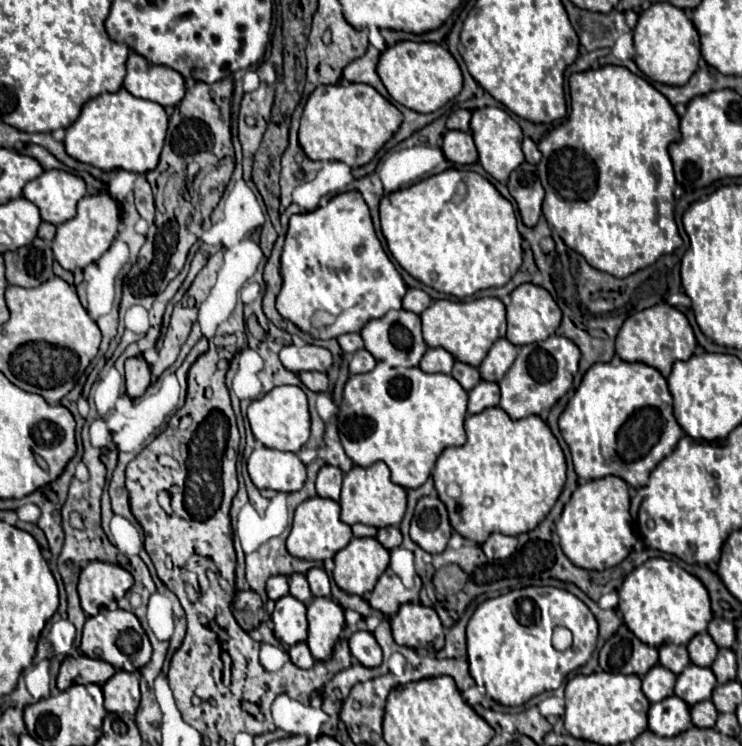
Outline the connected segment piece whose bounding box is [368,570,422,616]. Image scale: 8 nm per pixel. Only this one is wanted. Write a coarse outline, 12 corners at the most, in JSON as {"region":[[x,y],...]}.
{"region":[[384,572],[368,600],[384,616],[394,616],[422,588],[408,590],[402,580]]}

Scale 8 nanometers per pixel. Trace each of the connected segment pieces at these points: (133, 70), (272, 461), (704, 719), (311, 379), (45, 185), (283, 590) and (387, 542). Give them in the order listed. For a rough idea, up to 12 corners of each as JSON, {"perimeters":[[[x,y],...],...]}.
{"perimeters":[[[132,52],[124,88],[144,100],[176,106],[184,78]],[[256,444],[248,474],[258,490],[296,492],[306,466],[294,452]],[[702,700],[690,708],[698,728],[712,728],[718,710],[712,700]],[[300,372],[302,384],[314,392],[328,390],[324,372]],[[46,170],[24,186],[24,198],[46,222],[76,216],[86,182]],[[272,576],[266,584],[272,600],[288,594],[288,576]],[[396,526],[380,528],[376,538],[388,550],[402,544]]]}

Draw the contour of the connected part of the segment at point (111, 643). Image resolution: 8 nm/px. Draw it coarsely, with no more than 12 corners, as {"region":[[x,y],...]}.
{"region":[[102,608],[86,620],[80,650],[136,672],[150,640],[132,612]]}

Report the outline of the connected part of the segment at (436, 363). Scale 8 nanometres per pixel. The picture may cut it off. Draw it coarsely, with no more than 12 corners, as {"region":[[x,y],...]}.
{"region":[[428,348],[420,360],[424,372],[450,374],[454,356],[444,348]]}

